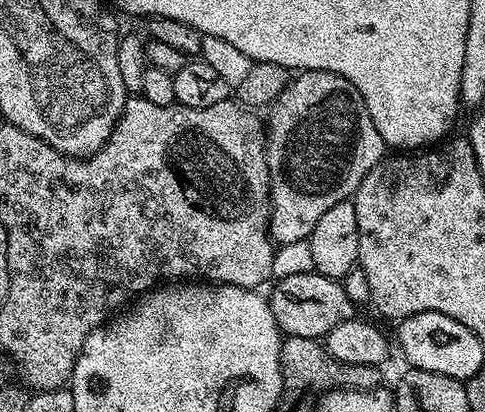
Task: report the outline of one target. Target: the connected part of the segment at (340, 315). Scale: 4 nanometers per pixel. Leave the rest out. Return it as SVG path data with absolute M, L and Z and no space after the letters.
M315 270L296 273L294 276L282 276L271 287L272 295L269 294L267 300L272 307L274 321L285 336L323 340L330 333L330 329L334 329L334 325L357 318L357 304L352 303L350 297L346 297L343 282L317 275Z

